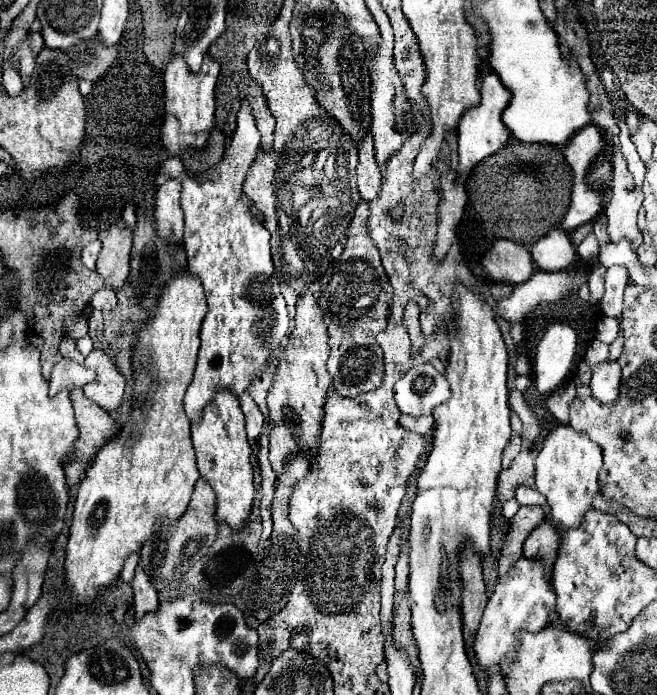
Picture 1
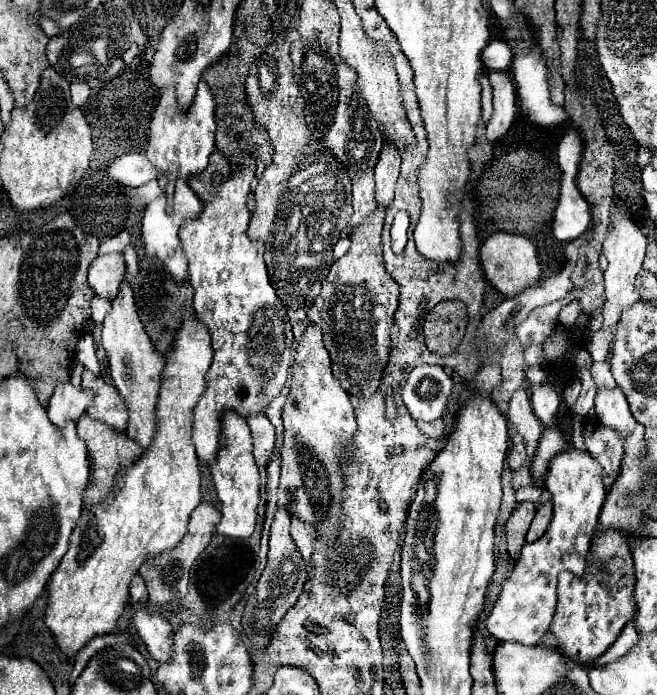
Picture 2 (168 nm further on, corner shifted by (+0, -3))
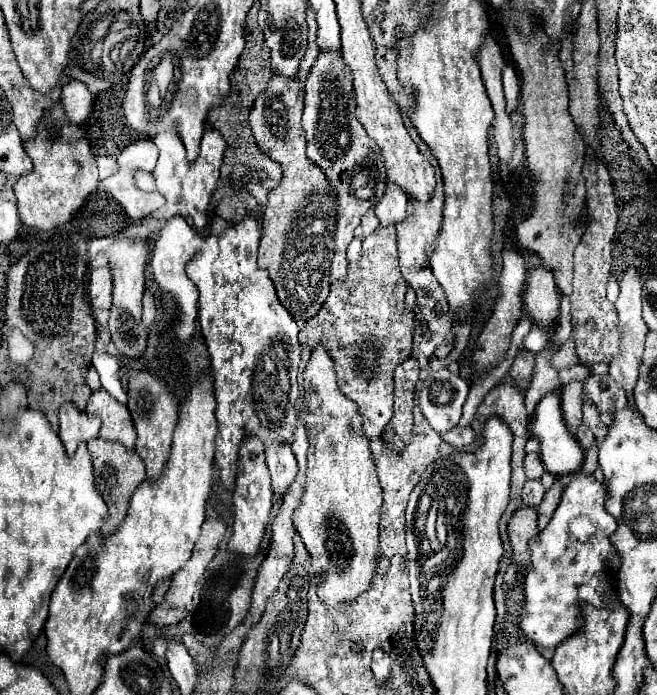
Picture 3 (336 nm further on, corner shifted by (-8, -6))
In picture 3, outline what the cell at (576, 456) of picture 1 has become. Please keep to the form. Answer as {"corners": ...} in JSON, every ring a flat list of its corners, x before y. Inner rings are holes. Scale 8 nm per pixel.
{"corners":[[576,472,568,486,564,488,562,500,548,522,548,526,530,542,532,550,532,568,524,580,524,606,518,616,520,632,534,642,538,648,554,648,566,636,570,636,580,626,580,610,576,610,578,602,586,600,592,606,614,606,616,598,616,574,620,568,620,558,610,542,610,536,616,530,616,520,606,510,608,502,608,486,606,482,598,482,592,474]]}

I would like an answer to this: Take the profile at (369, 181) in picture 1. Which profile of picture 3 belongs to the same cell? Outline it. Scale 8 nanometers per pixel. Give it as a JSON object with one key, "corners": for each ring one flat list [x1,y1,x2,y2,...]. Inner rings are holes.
{"corners":[[370,206,354,232,356,238,364,238,362,258,348,264,346,276,350,278,330,286,330,296,320,308,320,314,308,320,306,328,300,330,302,346,310,346,310,342,314,342,312,346,322,344,330,352,336,366,338,386,342,394,358,404,358,410,364,418,364,434,370,440,382,436,386,422,390,422,394,414,394,370,410,356,414,330,414,312,404,306,406,282,398,270,396,228,378,226,380,222,374,214,374,206]]}

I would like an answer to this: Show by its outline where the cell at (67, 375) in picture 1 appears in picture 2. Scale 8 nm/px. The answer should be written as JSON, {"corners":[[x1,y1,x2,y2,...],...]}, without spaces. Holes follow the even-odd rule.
{"corners":[[68,381,56,385,48,405,48,417,56,427,64,429,66,421,78,421,88,411,90,405,92,405,92,393,88,389,74,387]]}

